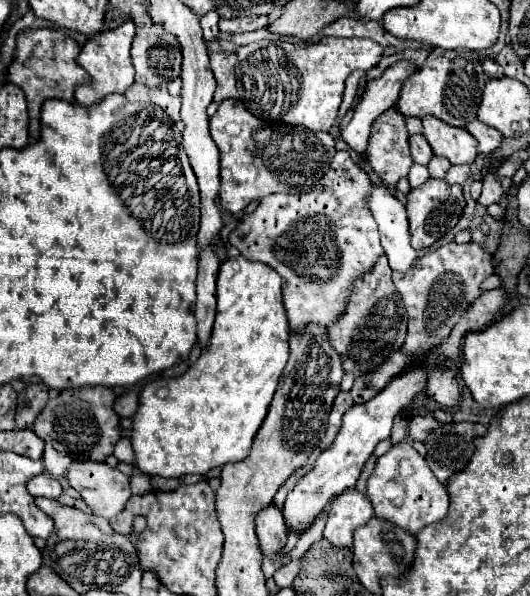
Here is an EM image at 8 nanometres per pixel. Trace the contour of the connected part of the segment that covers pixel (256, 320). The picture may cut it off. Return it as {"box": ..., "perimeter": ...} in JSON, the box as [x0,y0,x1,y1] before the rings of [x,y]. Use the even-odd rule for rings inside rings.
{"box":[131,256,289,478],"perimeter":[[[237,256],[237,258],[229,258],[225,264],[221,264],[219,268],[219,278],[217,278],[217,318],[215,318],[215,326],[213,326],[213,334],[209,340],[209,346],[205,346],[205,350],[201,352],[197,364],[193,364],[183,376],[173,378],[173,380],[153,380],[147,382],[143,392],[141,392],[141,406],[137,410],[137,414],[133,416],[133,436],[131,436],[131,444],[135,450],[135,464],[149,476],[163,476],[163,478],[179,478],[183,474],[207,474],[207,470],[211,468],[219,468],[225,466],[229,462],[239,462],[249,454],[253,436],[257,434],[259,426],[265,420],[267,408],[273,400],[279,376],[287,364],[289,358],[289,324],[287,324],[287,312],[283,306],[283,296],[281,296],[281,276],[275,274],[275,270],[271,266],[265,266],[263,262],[253,262],[247,260],[245,256]],[[165,390],[165,394],[161,396],[159,392]]]}

